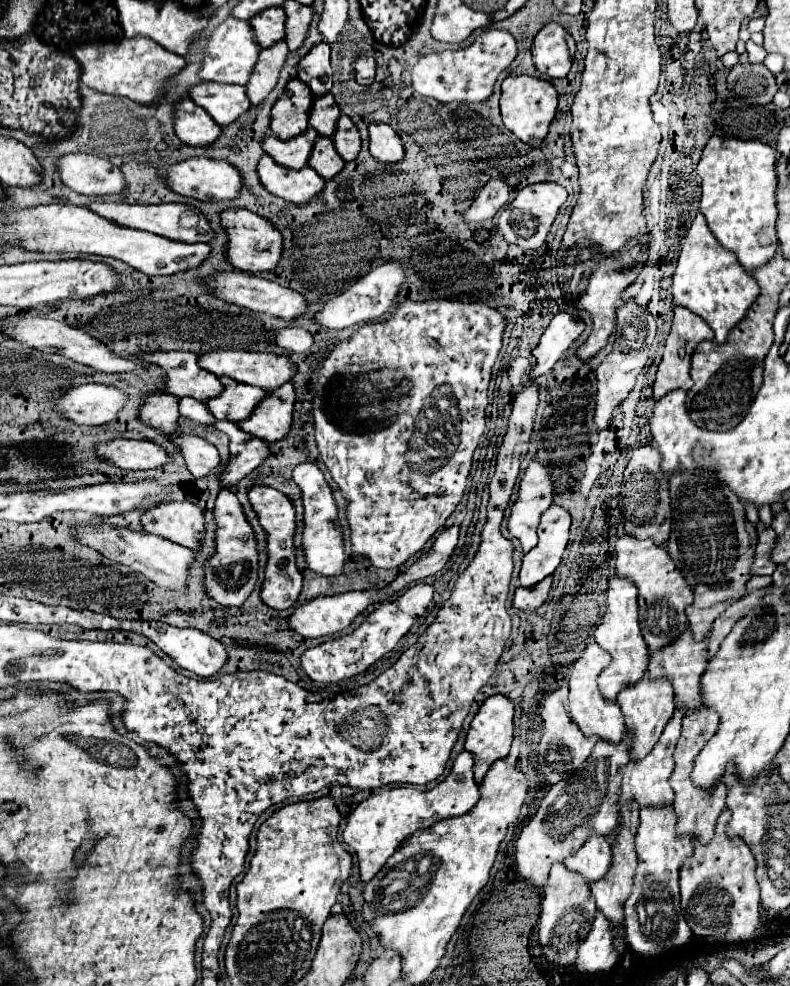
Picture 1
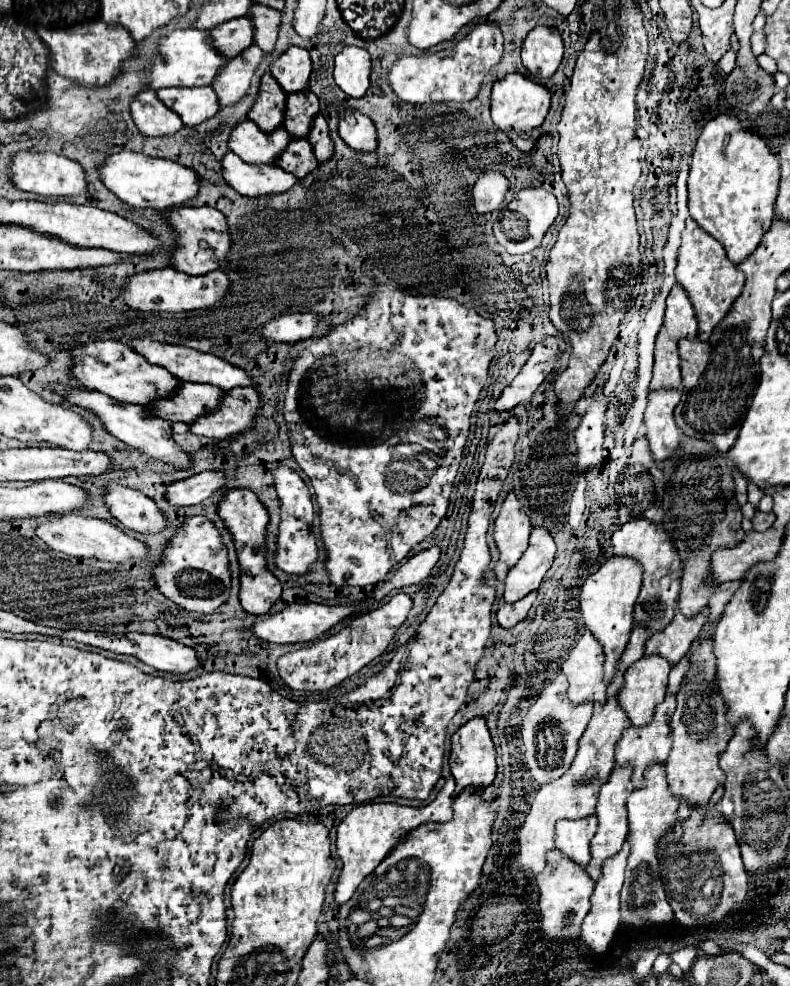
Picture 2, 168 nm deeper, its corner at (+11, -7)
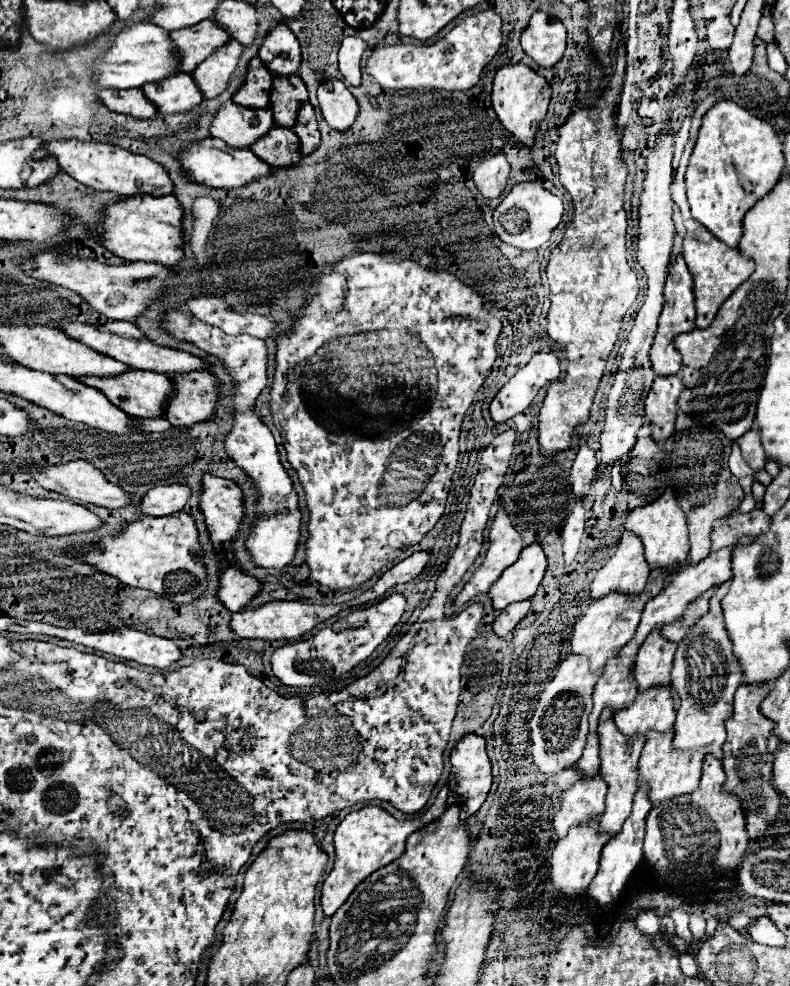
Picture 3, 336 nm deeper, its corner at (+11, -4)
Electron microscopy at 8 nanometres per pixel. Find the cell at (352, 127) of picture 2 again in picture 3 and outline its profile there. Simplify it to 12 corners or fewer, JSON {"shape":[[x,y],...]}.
{"shape":[[324,79],[318,103],[326,123],[346,131],[358,103],[340,79]]}

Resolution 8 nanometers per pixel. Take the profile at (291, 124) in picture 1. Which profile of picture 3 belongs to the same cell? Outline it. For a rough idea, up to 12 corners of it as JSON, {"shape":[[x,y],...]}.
{"shape":[[260,57],[248,63],[244,85],[232,99],[268,107],[272,73]]}

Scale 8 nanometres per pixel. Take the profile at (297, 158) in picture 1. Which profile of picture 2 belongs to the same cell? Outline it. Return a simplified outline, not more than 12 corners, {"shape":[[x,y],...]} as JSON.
{"shape":[[252,120],[234,128],[228,146],[246,164],[276,164],[288,148],[282,126],[264,134]]}

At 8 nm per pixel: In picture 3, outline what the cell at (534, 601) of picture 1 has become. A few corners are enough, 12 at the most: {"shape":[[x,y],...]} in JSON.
{"shape":[[530,601],[512,603],[492,623],[506,637],[528,613]]}

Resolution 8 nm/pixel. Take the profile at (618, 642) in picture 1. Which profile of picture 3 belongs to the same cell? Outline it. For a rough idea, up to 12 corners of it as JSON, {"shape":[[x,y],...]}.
{"shape":[[624,531],[616,553],[596,573],[592,599],[640,593],[650,567],[636,533]]}

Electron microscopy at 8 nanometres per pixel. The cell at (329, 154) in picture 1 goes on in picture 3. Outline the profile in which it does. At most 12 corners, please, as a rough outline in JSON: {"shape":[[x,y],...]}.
{"shape":[[274,125],[250,151],[272,167],[298,163],[300,141]]}

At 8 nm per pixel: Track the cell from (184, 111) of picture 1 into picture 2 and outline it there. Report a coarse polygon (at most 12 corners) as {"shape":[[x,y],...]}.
{"shape":[[154,90],[132,102],[144,136],[172,136],[184,128]]}

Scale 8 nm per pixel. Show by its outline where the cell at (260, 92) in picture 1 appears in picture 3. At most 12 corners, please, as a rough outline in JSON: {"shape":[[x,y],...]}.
{"shape":[[224,43],[192,71],[206,99],[228,87],[244,47]]}

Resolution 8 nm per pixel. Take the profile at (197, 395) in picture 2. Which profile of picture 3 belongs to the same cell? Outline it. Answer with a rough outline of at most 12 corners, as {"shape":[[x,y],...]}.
{"shape":[[78,377],[132,417],[162,417],[168,377]]}

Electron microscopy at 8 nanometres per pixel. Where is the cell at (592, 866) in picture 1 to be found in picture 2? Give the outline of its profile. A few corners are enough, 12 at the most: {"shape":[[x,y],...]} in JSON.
{"shape":[[596,818],[560,820],[556,848],[574,864],[590,862]]}

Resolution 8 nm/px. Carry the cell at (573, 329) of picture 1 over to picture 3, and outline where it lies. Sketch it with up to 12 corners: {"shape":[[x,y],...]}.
{"shape":[[536,353],[490,403],[504,423],[558,379],[554,353]]}

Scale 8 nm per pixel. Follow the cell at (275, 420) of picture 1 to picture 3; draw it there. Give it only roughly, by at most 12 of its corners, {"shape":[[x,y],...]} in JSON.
{"shape":[[208,371],[168,375],[164,419],[190,427],[210,419],[218,403]]}

